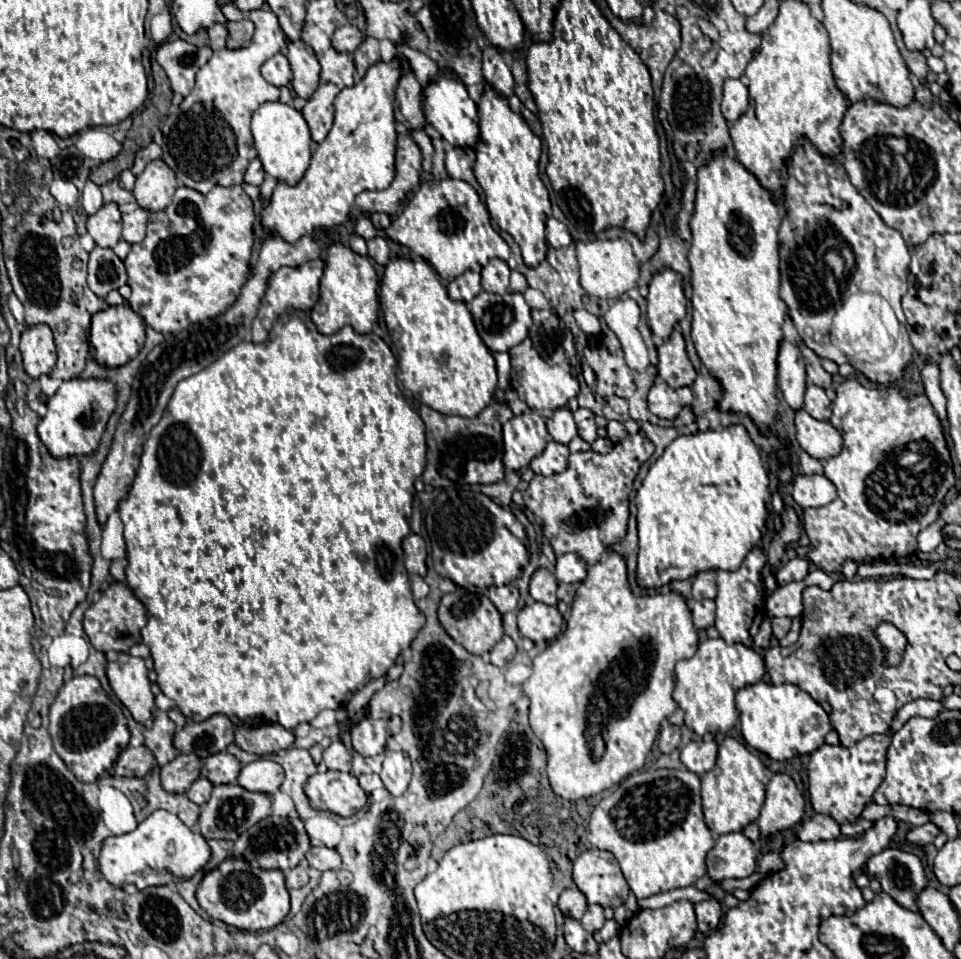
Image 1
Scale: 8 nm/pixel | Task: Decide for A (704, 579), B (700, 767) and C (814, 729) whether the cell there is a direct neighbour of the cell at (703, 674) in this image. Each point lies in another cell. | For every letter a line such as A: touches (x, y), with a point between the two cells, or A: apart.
A: apart
B: touches (708, 734)
C: touches (735, 696)

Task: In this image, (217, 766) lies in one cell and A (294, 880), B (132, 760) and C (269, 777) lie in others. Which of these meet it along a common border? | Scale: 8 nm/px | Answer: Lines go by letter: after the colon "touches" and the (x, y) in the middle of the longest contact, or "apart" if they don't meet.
A: apart
B: apart
C: touches (239, 774)

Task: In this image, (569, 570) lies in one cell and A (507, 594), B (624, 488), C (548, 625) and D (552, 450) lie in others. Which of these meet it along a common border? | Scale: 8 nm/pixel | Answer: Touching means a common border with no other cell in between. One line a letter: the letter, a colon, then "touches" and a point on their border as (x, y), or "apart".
A: apart
B: touches (577, 555)
C: apart
D: apart

